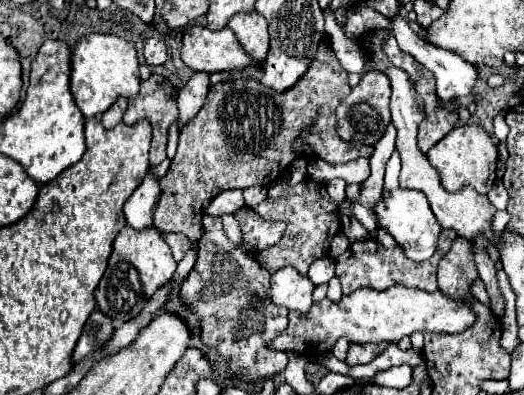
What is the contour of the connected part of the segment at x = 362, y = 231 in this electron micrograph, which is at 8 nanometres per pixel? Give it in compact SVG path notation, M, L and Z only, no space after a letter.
M351 219L351 229L347 231L347 237L351 241L361 241L361 239L367 239L369 233L365 227L361 227L361 223L357 223L357 219Z

